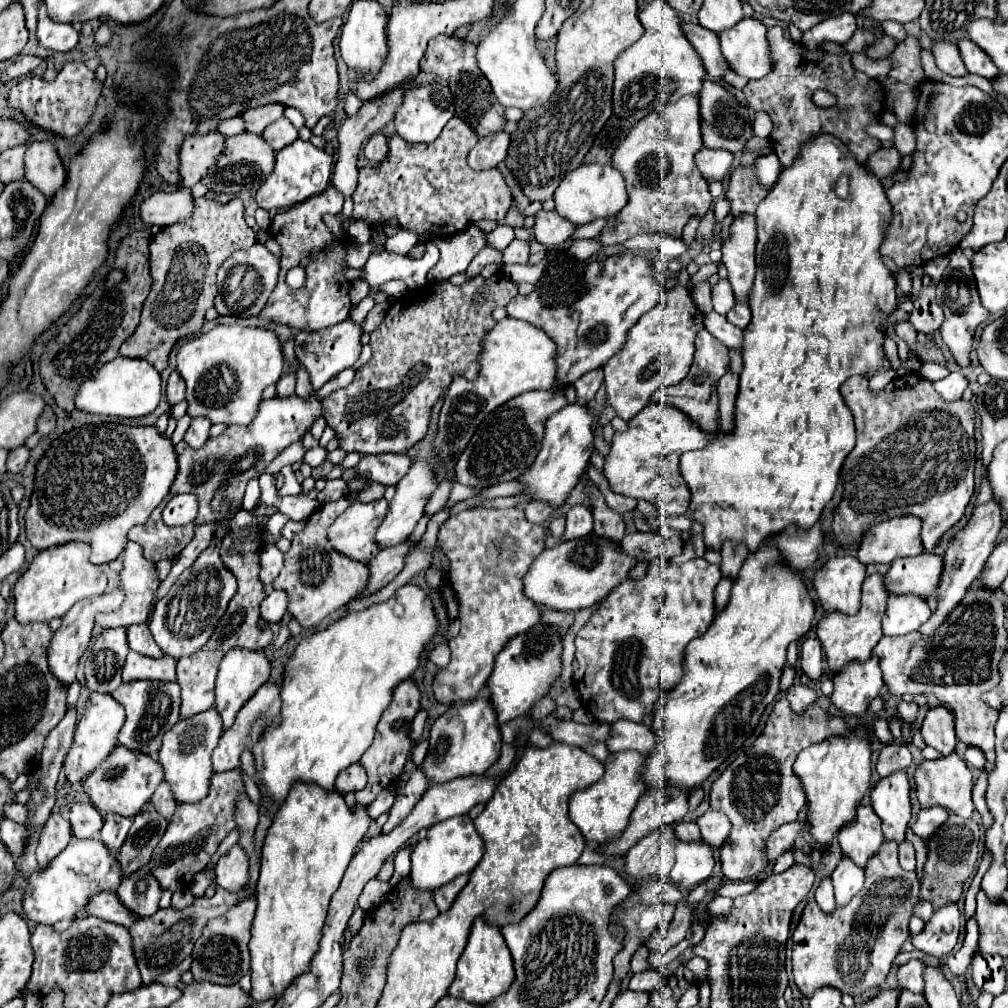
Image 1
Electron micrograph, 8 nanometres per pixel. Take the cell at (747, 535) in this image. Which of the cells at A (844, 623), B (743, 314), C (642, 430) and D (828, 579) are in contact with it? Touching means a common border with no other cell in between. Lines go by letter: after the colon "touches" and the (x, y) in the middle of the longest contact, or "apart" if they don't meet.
A: apart
B: touches (750, 317)
C: touches (681, 474)
D: apart

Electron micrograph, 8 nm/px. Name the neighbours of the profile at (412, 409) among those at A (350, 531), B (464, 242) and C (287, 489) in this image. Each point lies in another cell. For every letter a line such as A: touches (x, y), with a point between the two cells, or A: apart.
A: apart
B: touches (438, 281)
C: apart

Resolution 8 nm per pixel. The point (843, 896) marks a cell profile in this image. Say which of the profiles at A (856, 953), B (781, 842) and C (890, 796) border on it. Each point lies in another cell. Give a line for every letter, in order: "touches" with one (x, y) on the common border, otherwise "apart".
A: touches (856, 893)
B: apart
C: apart

